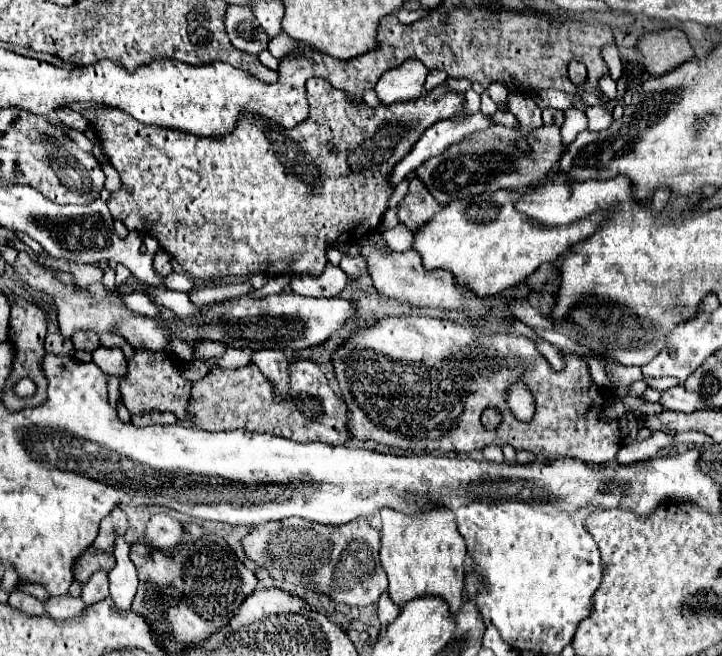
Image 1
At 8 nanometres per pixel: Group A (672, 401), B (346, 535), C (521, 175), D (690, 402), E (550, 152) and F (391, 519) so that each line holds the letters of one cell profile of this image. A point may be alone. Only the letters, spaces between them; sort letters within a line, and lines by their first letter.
A D
B
C E
F

